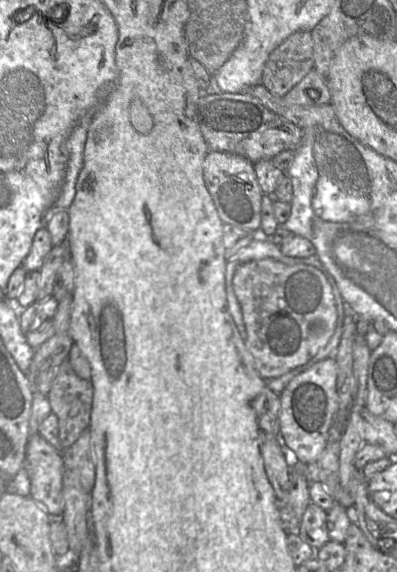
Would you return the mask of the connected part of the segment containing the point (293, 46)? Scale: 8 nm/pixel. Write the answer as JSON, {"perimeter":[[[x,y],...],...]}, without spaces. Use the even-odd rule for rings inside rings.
{"perimeter":[[[311,31],[289,35],[269,55],[262,73],[262,84],[274,95],[284,96],[314,67]]]}

